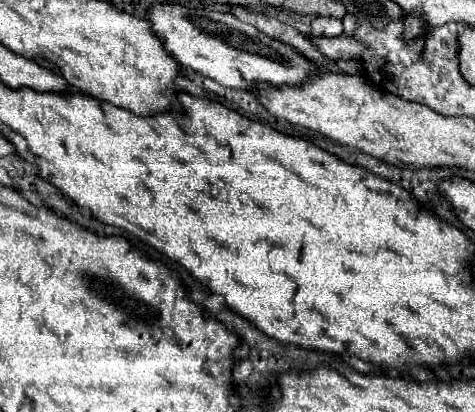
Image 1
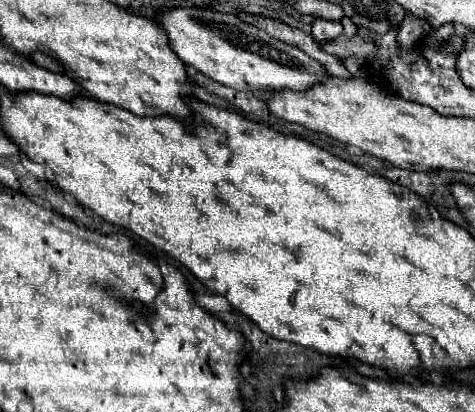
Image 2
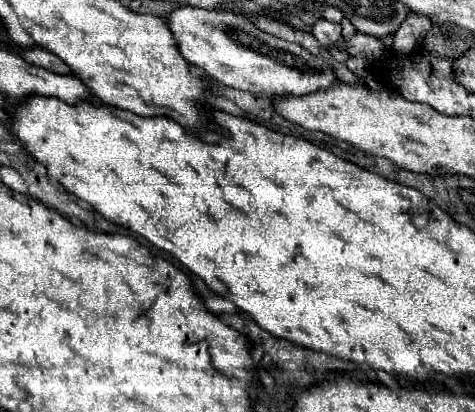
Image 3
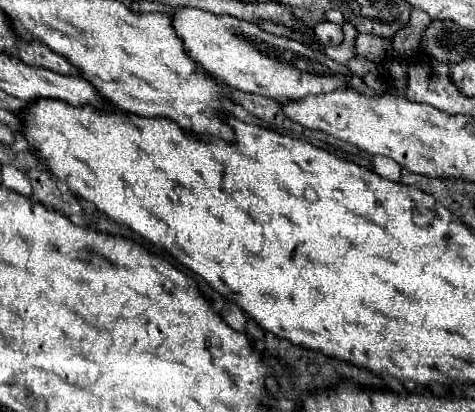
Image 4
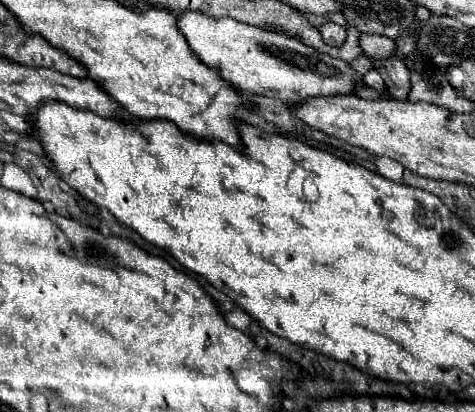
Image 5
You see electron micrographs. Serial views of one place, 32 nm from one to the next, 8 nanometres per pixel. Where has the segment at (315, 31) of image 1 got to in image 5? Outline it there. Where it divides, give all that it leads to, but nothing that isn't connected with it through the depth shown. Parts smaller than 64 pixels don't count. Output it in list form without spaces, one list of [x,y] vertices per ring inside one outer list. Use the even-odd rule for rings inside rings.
[[[326,22],[322,26],[318,26],[318,32],[322,36],[322,40],[330,46],[342,46],[344,44],[344,38],[346,38],[346,32],[342,26],[334,24],[334,22]]]

